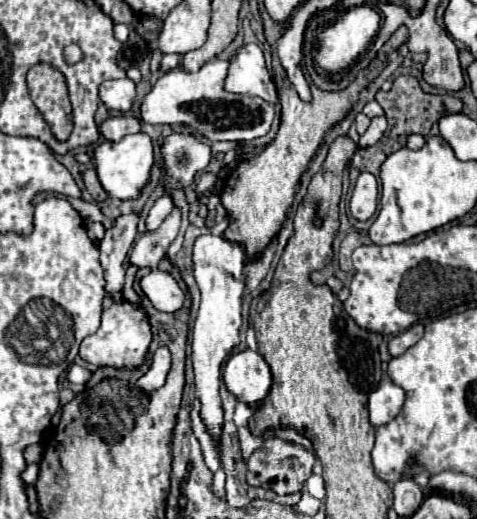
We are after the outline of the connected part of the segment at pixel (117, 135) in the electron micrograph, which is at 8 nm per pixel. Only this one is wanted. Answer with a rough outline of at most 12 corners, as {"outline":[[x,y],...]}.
{"outline":[[109,116],[101,134],[117,142],[141,130],[133,116]]}

